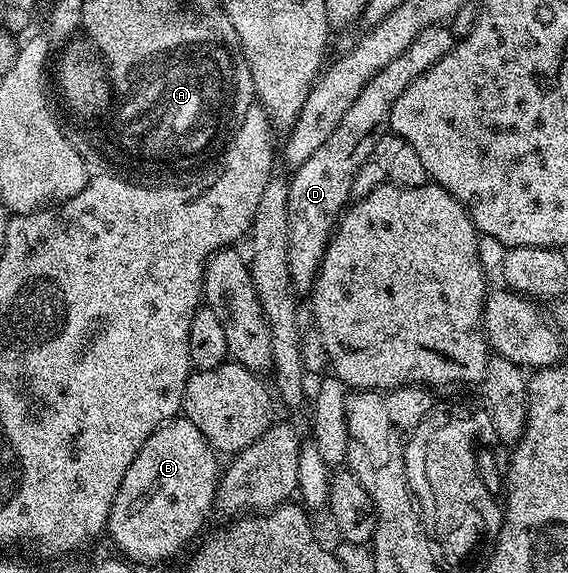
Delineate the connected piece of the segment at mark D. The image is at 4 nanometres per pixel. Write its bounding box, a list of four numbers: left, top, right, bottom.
[288,23,456,295]

